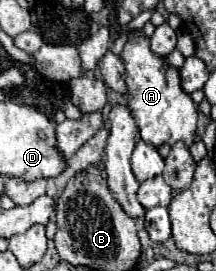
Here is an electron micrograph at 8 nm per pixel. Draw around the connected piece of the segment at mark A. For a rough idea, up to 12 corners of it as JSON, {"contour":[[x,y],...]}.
{"contour":[[128,34],[128,110],[156,148],[190,146],[198,110],[180,70]]}

